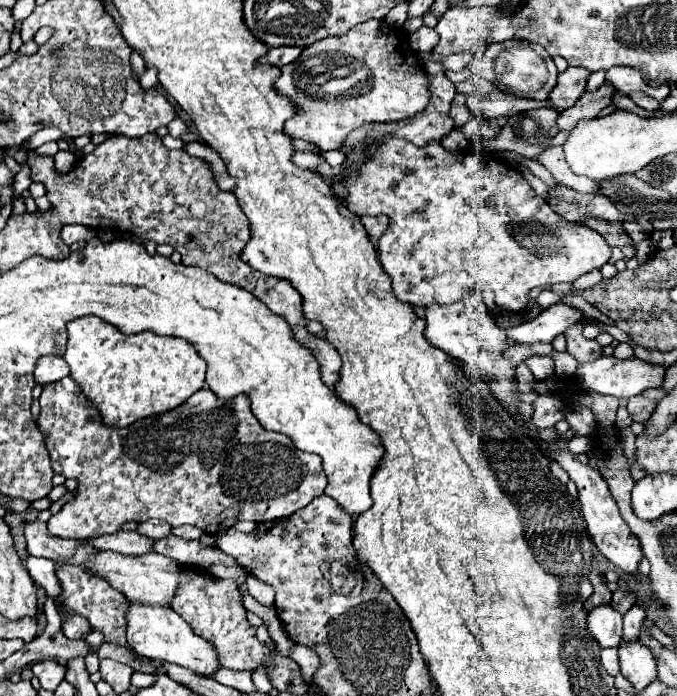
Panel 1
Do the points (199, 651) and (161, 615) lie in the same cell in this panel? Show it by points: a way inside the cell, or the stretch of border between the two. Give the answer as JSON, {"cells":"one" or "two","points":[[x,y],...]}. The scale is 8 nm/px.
{"cells":"one","points":[[183,632],[170,629]]}

